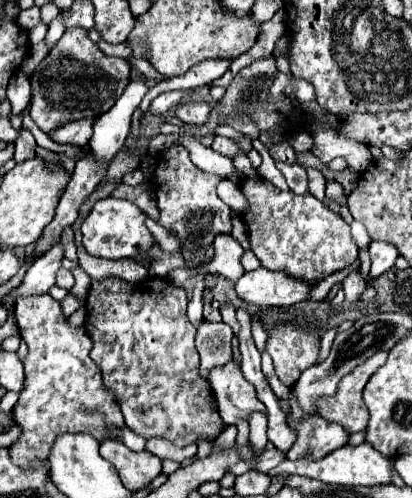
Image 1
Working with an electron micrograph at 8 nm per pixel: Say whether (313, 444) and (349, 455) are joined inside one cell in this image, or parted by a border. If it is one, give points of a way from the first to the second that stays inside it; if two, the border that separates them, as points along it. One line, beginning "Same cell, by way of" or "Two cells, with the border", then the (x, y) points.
Two cells, with the border (286, 457), (291, 461), (303, 458), (304, 456), (320, 459), (347, 444)

